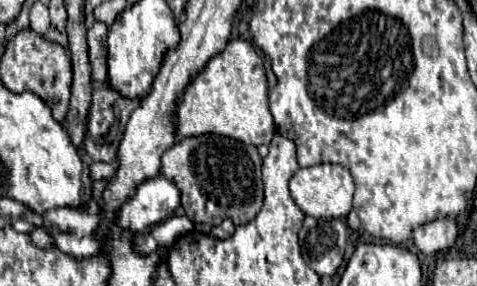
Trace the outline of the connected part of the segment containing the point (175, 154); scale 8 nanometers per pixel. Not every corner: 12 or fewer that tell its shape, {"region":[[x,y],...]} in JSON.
{"region":[[213,134],[183,138],[161,174],[191,222],[249,224],[263,160]]}

